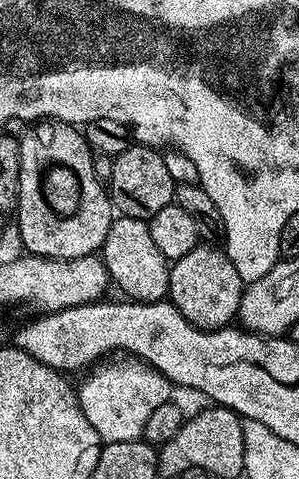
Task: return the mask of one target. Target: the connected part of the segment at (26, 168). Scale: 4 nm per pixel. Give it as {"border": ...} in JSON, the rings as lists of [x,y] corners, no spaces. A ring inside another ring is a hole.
{"border":[[[39,121],[27,131],[27,136],[22,136],[19,148],[21,149],[21,189],[19,190],[19,210],[17,218],[19,218],[19,239],[23,242],[22,250],[28,255],[39,255],[42,259],[80,259],[86,255],[93,255],[103,250],[103,242],[111,228],[113,218],[113,208],[109,198],[108,188],[101,181],[97,181],[97,177],[93,173],[93,161],[95,155],[91,147],[87,144],[82,130],[78,126],[61,123],[58,121]]]}

